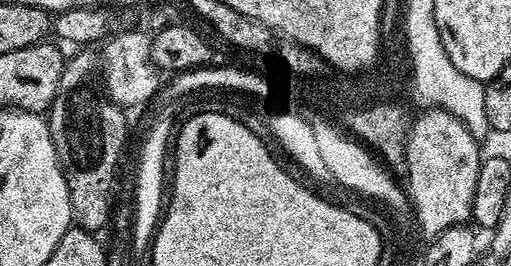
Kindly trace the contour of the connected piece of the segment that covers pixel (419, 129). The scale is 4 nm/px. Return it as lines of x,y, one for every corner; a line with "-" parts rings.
428,108
411,119
405,148
406,193
425,239
431,240
452,226
463,226
472,217
474,184
482,161
481,143
450,112

